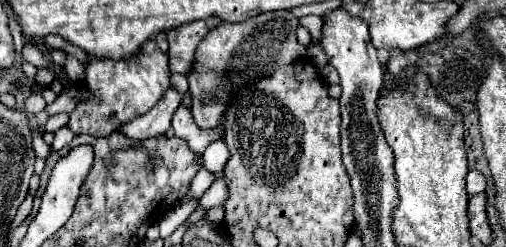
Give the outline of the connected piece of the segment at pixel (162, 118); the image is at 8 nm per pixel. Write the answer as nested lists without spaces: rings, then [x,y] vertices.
[[[169,88],[167,96],[147,114],[137,116],[135,120],[123,124],[117,132],[131,138],[131,140],[147,140],[159,134],[165,134],[171,128],[171,118],[181,102],[181,96]]]

